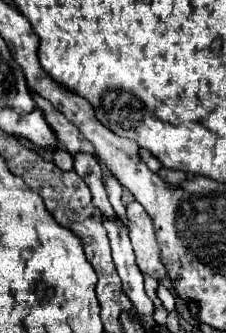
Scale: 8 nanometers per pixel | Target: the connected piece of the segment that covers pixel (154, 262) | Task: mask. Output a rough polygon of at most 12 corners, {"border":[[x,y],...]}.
{"border":[[138,202],[126,206],[138,268],[164,278],[150,216]]}

